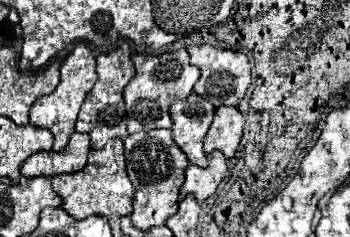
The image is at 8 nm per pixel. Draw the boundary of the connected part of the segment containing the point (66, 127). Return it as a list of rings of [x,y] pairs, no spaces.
[[[78,42],[78,44],[74,44],[74,48],[68,52],[68,56],[62,62],[60,84],[56,86],[56,90],[48,96],[38,98],[36,104],[32,104],[32,108],[30,108],[30,124],[46,128],[54,134],[54,148],[52,148],[54,152],[62,150],[68,144],[70,136],[74,134],[74,124],[78,120],[80,106],[82,106],[86,94],[92,90],[94,82],[96,82],[96,58],[84,42]]]

